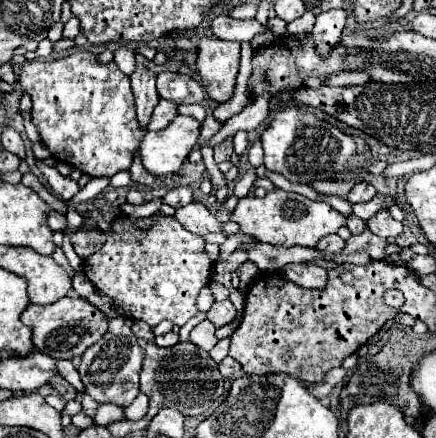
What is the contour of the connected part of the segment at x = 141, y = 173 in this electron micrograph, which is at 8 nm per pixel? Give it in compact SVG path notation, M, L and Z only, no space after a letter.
M135 153L135 157L133 157L133 165L131 165L129 173L131 173L131 179L133 179L133 181L153 183L153 181L157 179L155 175L151 175L151 173L149 173L149 171L143 167L143 163L141 163L141 159L139 159L139 153Z

